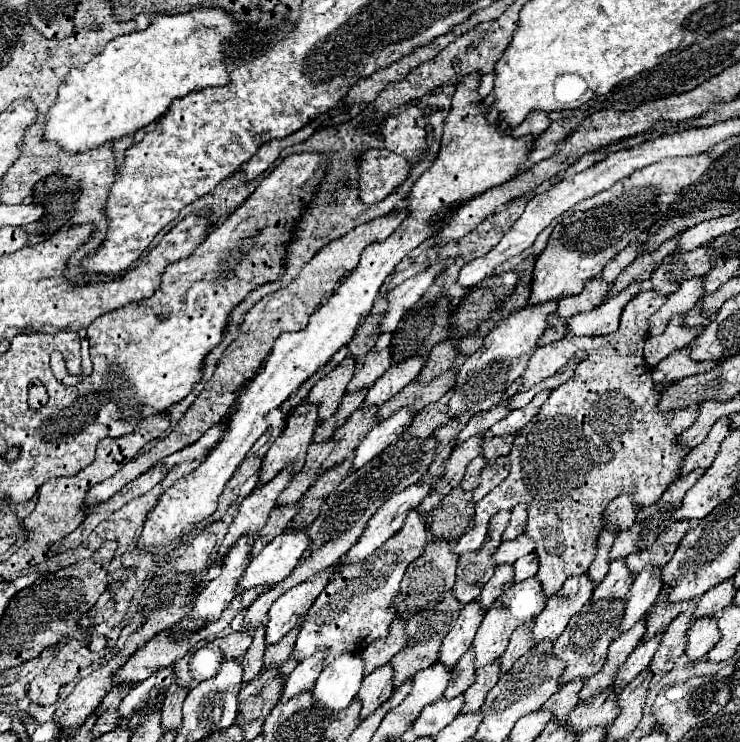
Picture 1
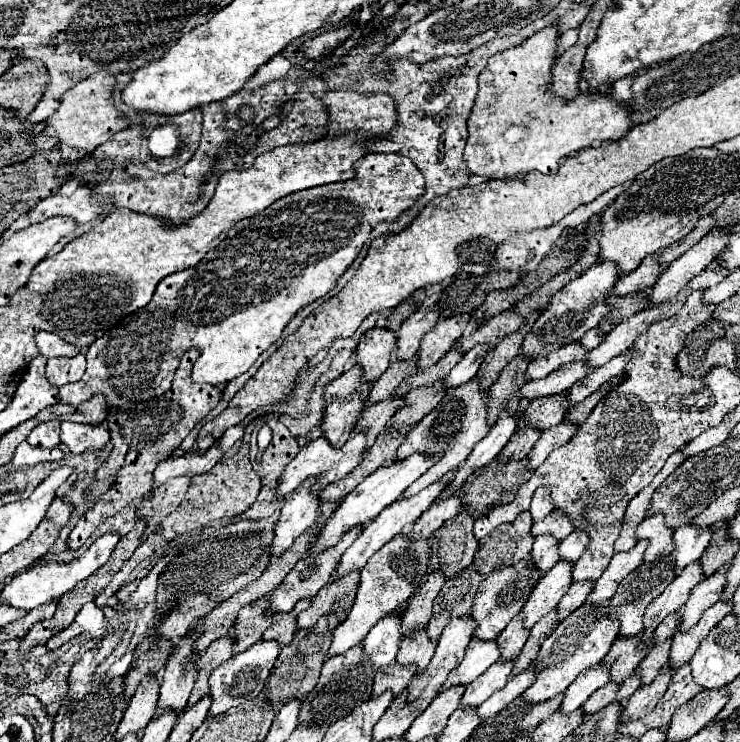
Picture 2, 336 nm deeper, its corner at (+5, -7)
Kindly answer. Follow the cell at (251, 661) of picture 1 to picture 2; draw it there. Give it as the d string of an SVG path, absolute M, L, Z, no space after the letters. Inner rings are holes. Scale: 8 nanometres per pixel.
M303 599L289 613L275 613L273 625L263 633L263 639L277 639L281 645L289 645L297 631L297 613L305 611L311 605L311 599Z

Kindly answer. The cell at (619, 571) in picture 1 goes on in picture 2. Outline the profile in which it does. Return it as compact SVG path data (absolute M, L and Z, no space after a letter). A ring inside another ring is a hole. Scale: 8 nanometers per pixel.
M661 513L647 517L647 521L643 521L643 525L639 525L637 541L641 541L641 539L651 541L651 545L647 547L647 553L645 553L645 561L657 561L659 557L669 555L675 549L673 529L665 525L665 517Z

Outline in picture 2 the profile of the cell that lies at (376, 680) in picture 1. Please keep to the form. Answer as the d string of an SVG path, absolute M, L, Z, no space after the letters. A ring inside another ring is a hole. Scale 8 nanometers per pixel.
M413 629L407 635L417 635L417 637L405 637L401 641L401 649L397 653L397 663L401 665L417 665L417 673L421 673L425 669L425 665L429 665L437 643L429 639L427 629Z

